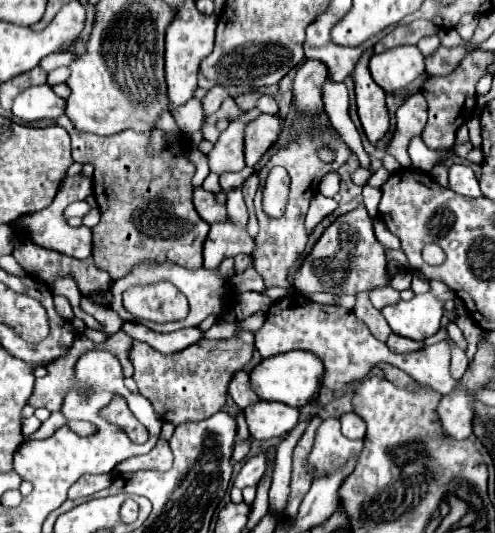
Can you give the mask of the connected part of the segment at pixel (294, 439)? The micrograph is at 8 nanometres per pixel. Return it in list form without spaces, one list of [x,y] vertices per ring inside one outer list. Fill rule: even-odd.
[[[309,414],[305,420],[301,420],[297,424],[297,428],[293,428],[293,432],[289,432],[281,444],[277,446],[277,464],[273,470],[273,482],[269,488],[269,508],[271,512],[277,516],[277,512],[281,512],[281,508],[285,508],[285,500],[289,496],[289,476],[291,476],[291,452],[295,448],[295,444],[299,442],[301,434],[305,432],[305,428],[309,426],[309,420],[313,418],[313,414]]]

